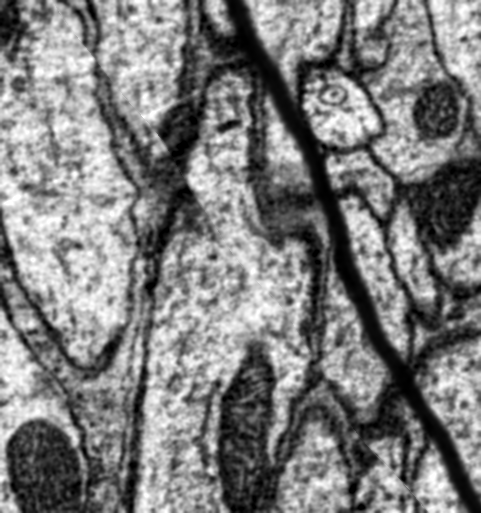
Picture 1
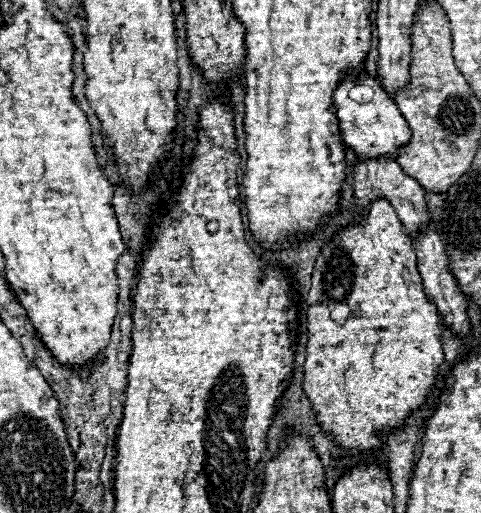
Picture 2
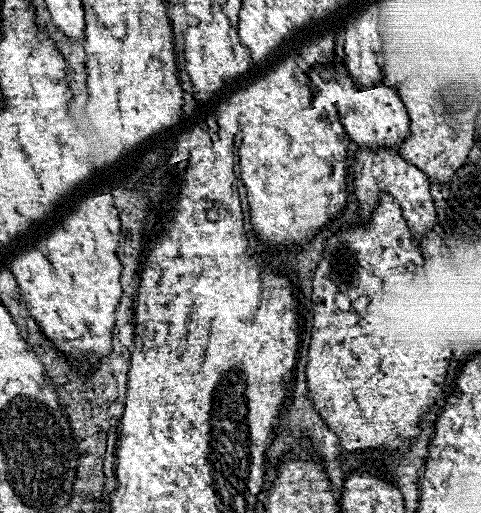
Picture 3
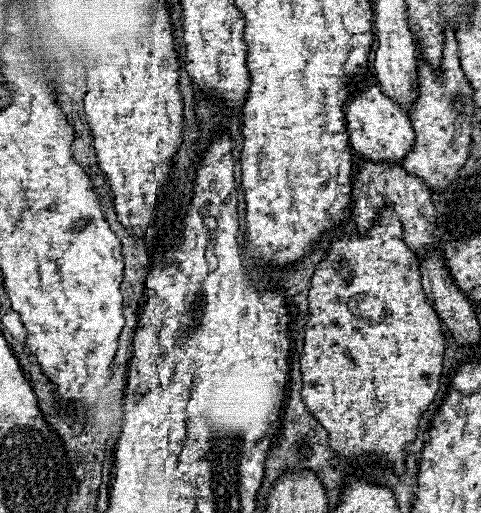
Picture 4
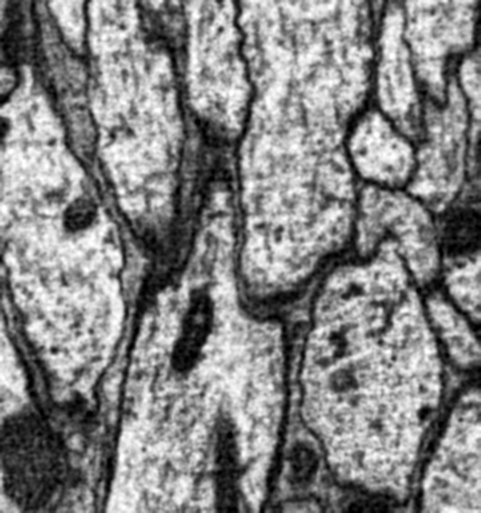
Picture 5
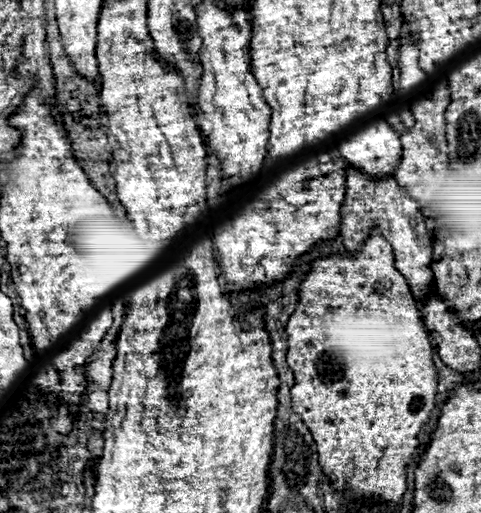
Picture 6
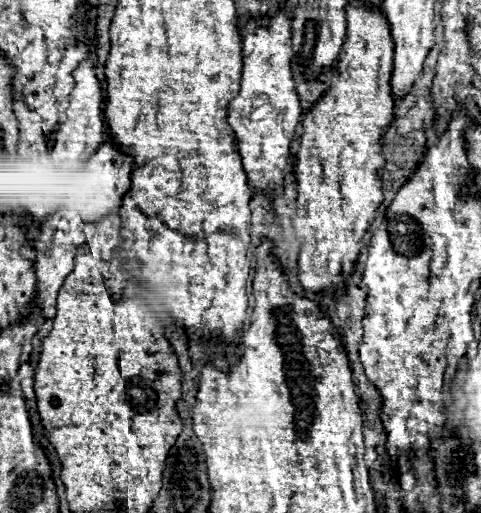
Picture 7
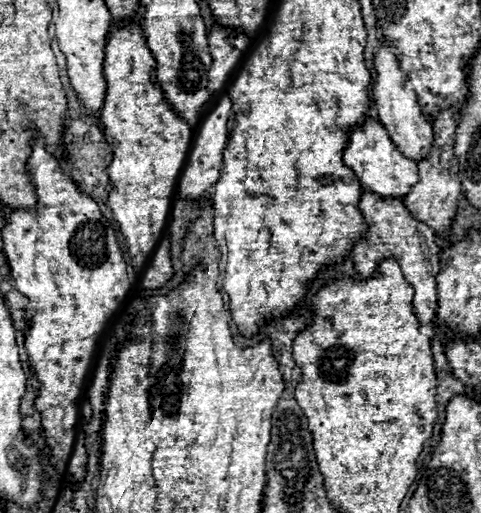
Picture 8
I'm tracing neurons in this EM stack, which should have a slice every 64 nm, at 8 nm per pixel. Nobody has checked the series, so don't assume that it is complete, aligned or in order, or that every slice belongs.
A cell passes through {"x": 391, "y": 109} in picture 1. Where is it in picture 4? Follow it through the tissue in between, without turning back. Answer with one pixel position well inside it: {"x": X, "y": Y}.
{"x": 442, "y": 115}

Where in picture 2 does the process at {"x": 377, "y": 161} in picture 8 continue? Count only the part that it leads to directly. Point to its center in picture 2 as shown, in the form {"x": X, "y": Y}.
{"x": 377, "y": 129}

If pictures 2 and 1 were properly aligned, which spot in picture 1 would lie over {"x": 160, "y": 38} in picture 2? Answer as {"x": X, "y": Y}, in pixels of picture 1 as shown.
{"x": 169, "y": 21}

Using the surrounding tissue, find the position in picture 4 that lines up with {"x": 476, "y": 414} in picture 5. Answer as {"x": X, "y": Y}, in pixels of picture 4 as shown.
{"x": 476, "y": 399}

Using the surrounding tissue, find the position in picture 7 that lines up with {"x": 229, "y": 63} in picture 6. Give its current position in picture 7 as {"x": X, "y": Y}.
{"x": 267, "y": 60}

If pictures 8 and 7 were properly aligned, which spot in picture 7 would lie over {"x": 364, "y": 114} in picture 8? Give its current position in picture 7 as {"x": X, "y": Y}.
{"x": 110, "y": 146}

